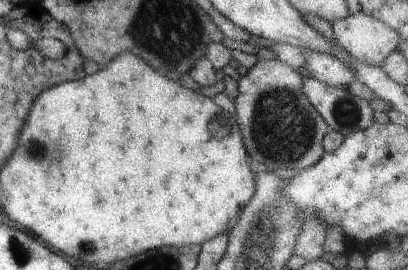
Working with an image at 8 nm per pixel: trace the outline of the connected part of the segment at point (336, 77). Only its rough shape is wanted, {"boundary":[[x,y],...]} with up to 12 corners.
{"boundary":[[305,51],[306,70],[328,86],[348,89],[352,71],[336,57]]}

